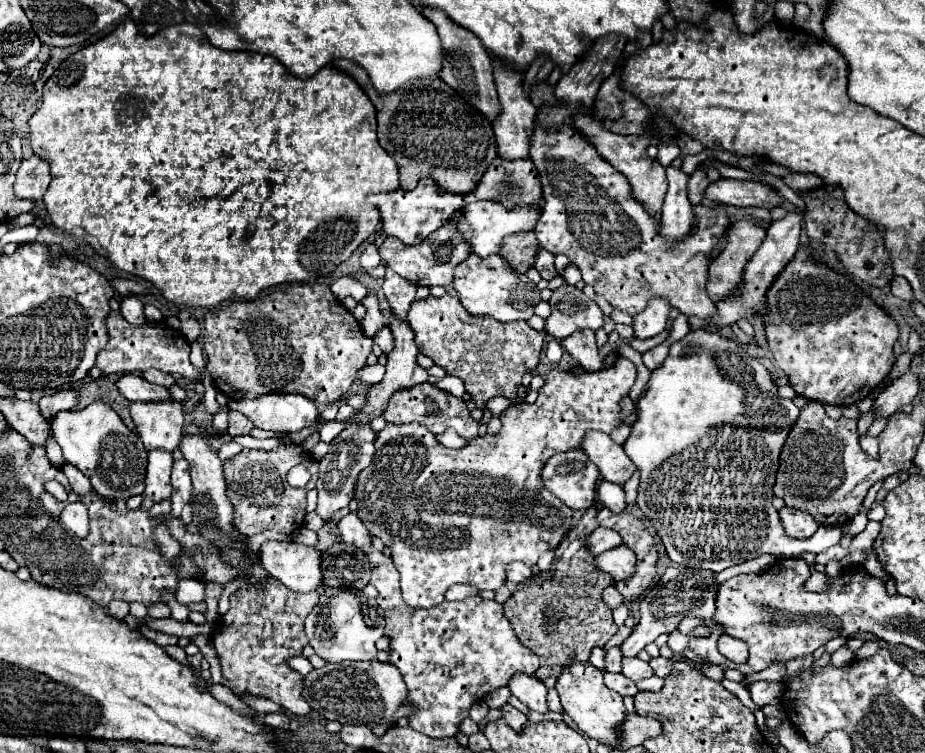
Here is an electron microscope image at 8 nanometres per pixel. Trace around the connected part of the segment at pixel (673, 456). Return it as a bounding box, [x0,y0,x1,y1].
[624,330,842,572]

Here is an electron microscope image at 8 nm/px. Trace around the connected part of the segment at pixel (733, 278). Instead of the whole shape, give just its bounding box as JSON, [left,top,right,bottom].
[706,220,766,302]

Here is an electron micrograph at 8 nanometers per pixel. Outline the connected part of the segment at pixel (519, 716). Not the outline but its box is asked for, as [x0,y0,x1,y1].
[502,704,528,730]

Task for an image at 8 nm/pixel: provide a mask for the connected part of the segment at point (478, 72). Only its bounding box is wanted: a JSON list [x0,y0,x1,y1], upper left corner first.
[418,4,498,120]

